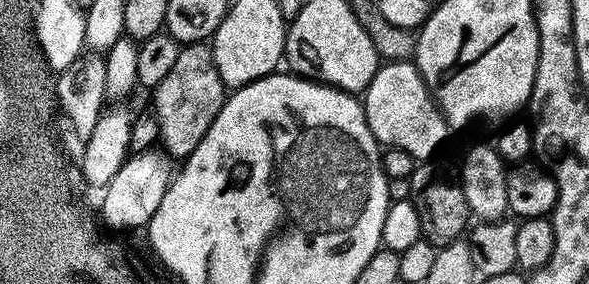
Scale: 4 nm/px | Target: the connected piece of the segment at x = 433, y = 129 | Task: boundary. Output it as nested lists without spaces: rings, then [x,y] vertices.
[[[410,60],[382,64],[363,94],[362,105],[378,144],[407,151],[417,161],[430,160],[449,131],[444,113],[438,108],[416,64]]]

